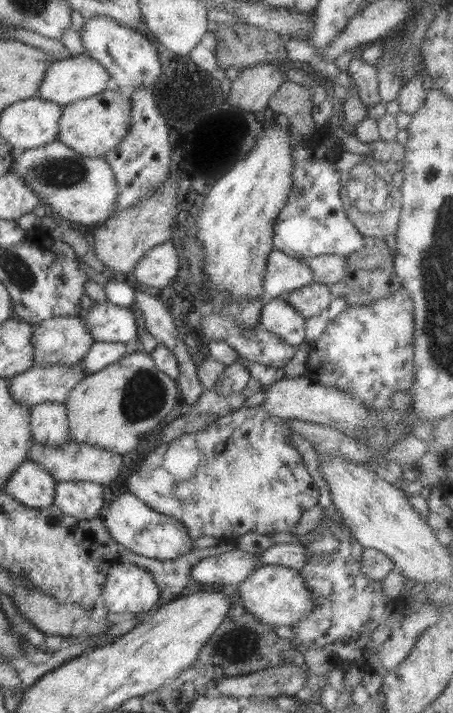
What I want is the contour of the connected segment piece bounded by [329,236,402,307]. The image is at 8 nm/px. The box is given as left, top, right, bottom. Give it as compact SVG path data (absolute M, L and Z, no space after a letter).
M364 236L364 246L360 251L345 256L347 264L346 274L333 285L329 286L333 298L343 297L348 302L348 307L370 305L380 299L390 296L402 285L402 281L395 273L393 255L381 237Z

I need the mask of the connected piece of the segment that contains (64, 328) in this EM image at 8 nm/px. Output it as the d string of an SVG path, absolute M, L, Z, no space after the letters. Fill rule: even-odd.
M80 317L46 320L34 326L34 367L78 364L95 342Z

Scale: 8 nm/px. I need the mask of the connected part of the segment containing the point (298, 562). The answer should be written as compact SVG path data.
M276 543L264 551L257 552L262 565L280 565L291 569L301 569L306 562L307 545L299 543Z

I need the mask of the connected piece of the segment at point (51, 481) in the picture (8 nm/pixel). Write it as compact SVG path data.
M31 460L24 461L12 472L3 492L30 508L44 508L53 504L57 480Z

